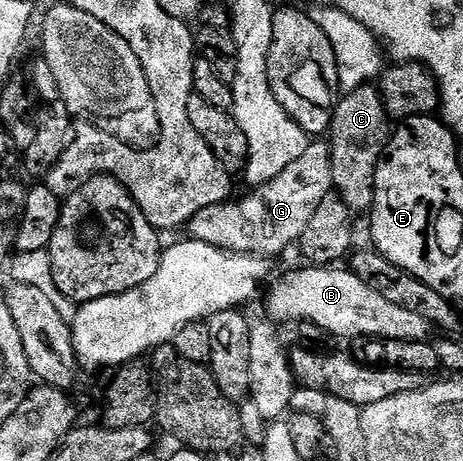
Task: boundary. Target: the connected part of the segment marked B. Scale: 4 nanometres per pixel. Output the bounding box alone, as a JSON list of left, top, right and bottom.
[265,266,431,340]

